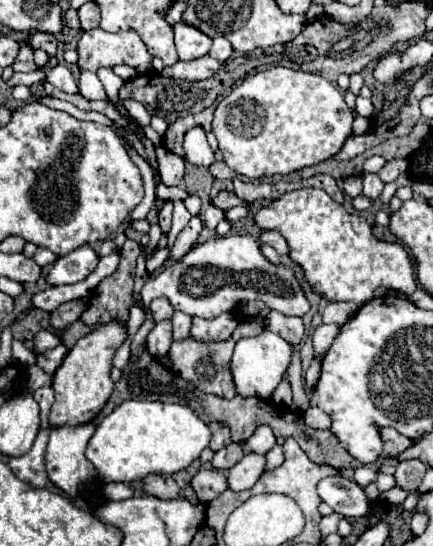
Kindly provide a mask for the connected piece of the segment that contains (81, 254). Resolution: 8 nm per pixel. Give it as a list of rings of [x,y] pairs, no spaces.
[[[86,244],[86,246],[80,246],[72,252],[68,252],[66,256],[58,258],[54,268],[46,276],[46,280],[54,286],[76,284],[76,282],[84,280],[96,268],[96,264],[98,264],[98,254]]]

